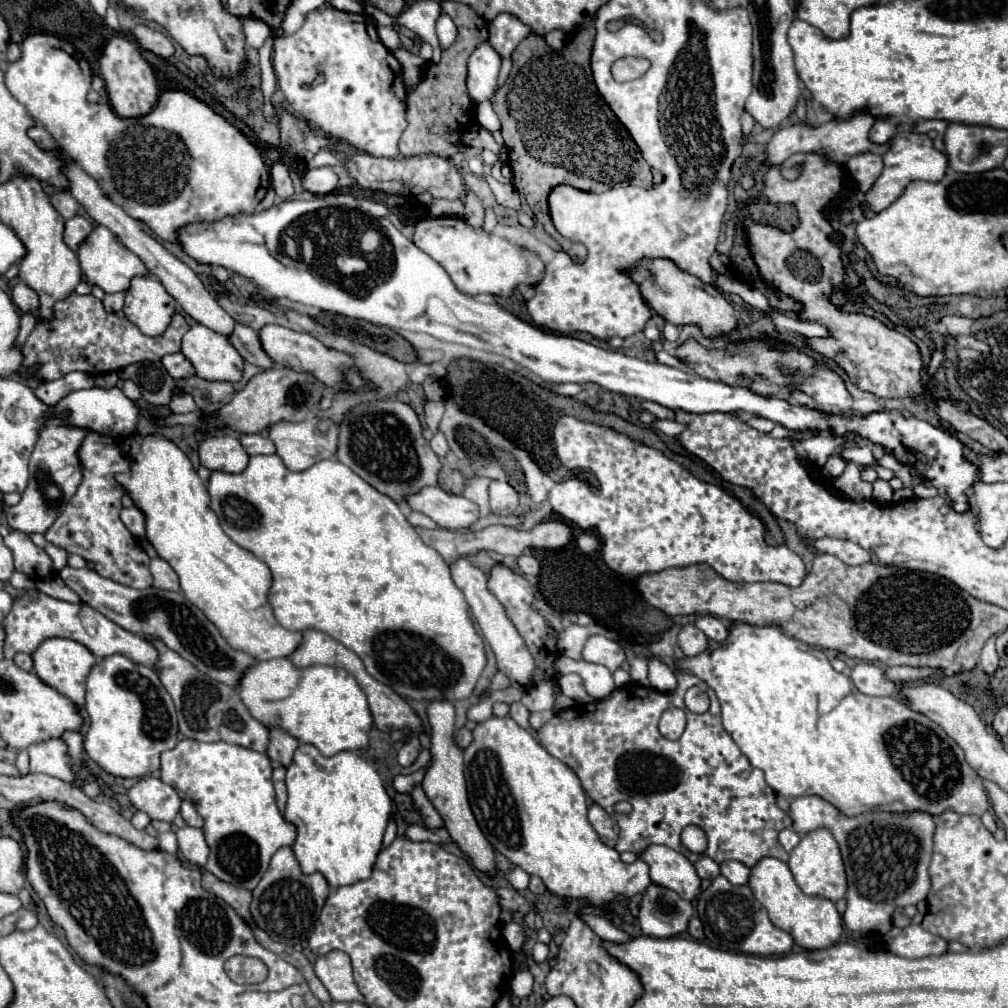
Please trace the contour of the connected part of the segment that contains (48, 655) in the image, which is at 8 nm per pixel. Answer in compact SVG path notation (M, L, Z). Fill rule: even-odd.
M46 639L38 645L38 649L32 653L34 659L34 671L36 675L56 689L58 693L66 695L70 701L74 701L78 707L82 707L82 695L86 693L86 675L90 673L90 667L94 667L94 655L80 643L72 639Z

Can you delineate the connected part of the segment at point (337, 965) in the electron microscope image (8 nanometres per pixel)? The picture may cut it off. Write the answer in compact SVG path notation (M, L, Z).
M330 951L320 955L314 963L314 971L322 985L328 989L332 1001L360 1001L364 1003L354 977L350 957L342 951Z

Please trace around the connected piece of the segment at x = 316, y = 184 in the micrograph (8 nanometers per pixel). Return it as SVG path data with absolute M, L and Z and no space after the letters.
M318 167L302 177L302 187L316 195L332 193L336 191L336 185L338 185L338 175L332 171L332 167Z

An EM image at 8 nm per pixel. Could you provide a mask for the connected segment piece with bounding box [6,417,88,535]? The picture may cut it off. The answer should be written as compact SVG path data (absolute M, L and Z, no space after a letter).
M50 417L46 421L46 425L40 429L38 443L30 455L30 479L22 493L22 499L18 505L6 511L6 523L10 525L10 529L22 531L26 535L46 533L50 529L50 525L64 511L66 503L72 499L78 483L82 481L82 469L76 453L86 435L86 429L68 427L62 419Z

